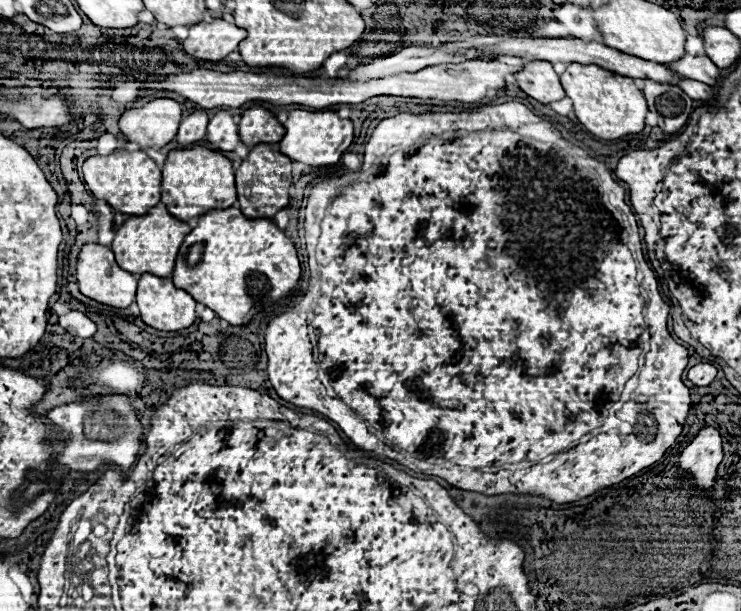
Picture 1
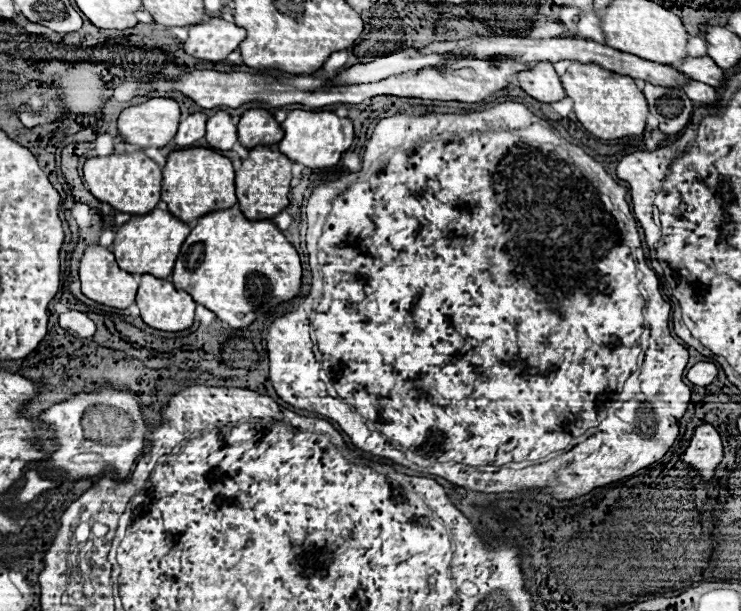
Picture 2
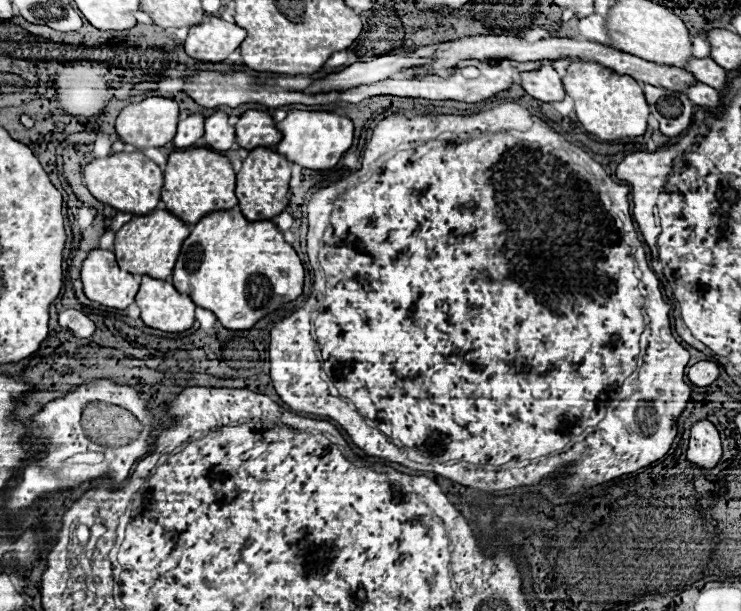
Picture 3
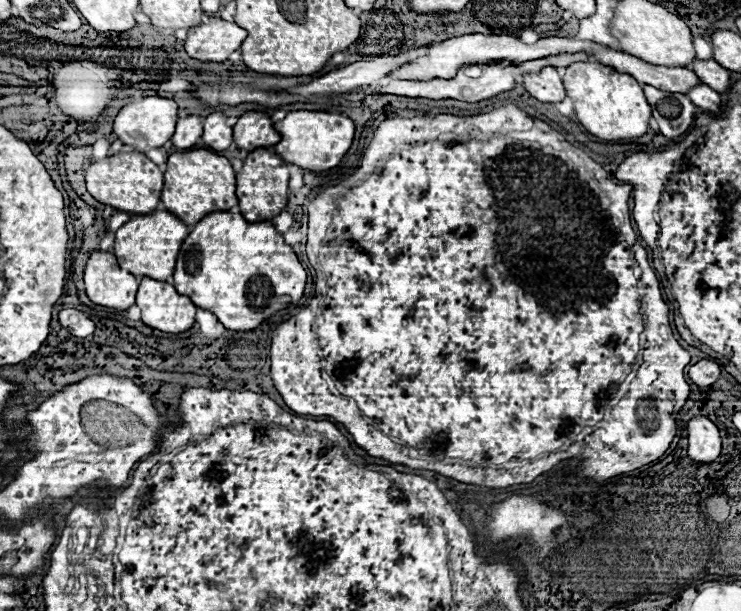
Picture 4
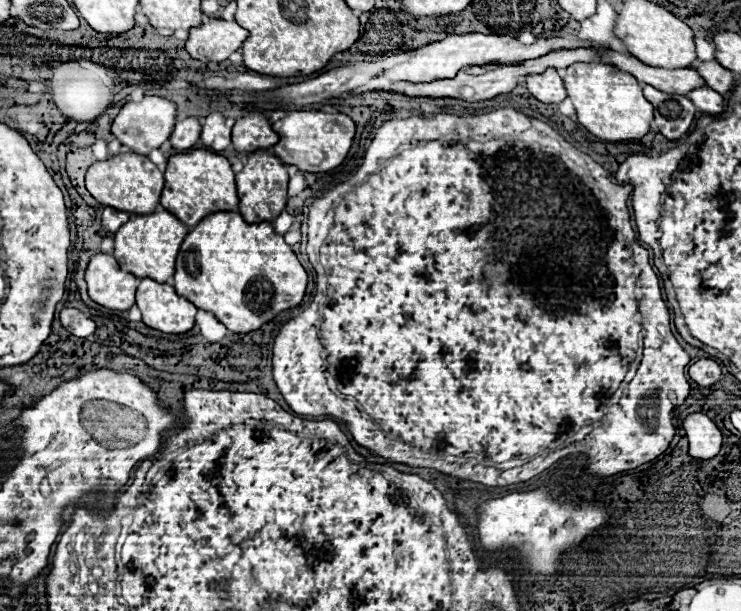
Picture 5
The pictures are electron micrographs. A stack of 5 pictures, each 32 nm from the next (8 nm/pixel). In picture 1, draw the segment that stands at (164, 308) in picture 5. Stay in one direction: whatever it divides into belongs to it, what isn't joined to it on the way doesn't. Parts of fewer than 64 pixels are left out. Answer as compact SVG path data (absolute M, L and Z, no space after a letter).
M142 274L136 302L140 306L142 320L156 330L182 330L192 326L196 318L196 300L188 292L174 288L168 278Z

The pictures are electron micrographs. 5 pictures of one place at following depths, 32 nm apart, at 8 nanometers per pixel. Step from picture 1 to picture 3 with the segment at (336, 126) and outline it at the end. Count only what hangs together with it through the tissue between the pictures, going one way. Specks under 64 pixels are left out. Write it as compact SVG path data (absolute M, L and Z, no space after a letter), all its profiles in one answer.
M294 110L294 112L288 112L288 116L282 122L278 122L276 128L282 132L282 140L276 146L278 154L288 158L288 162L300 164L302 168L308 168L308 170L326 170L336 166L354 140L352 120L332 112Z

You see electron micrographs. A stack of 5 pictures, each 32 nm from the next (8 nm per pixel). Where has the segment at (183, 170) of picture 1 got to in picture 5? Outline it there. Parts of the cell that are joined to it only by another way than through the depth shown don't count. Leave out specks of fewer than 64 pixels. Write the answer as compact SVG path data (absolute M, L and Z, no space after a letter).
M192 150L186 154L174 154L166 168L166 186L160 198L164 210L182 220L188 228L196 226L202 218L212 212L228 212L238 206L236 182L230 162L208 150Z

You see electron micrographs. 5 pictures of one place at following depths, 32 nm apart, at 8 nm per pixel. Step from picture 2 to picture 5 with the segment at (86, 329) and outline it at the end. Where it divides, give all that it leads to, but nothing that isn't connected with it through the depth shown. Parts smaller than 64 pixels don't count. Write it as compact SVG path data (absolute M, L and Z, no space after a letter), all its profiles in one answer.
M64 308L64 310L60 312L60 320L62 320L62 326L64 326L70 334L74 334L74 336L78 336L78 338L86 338L86 336L94 334L94 330L96 330L94 320L90 320L88 316L84 316L84 314L82 314L80 310L76 310L76 308Z

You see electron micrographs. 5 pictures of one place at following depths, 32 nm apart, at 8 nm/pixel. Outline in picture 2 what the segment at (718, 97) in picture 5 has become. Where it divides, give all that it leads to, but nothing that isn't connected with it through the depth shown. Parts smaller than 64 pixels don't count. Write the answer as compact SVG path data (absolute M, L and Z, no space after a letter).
M690 80L684 86L684 92L688 94L688 98L692 98L692 102L704 104L704 106L714 106L718 102L718 90L712 86L706 86L702 82L694 82Z

